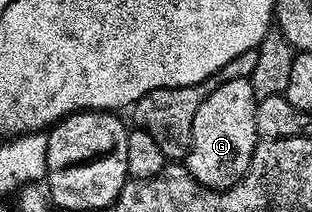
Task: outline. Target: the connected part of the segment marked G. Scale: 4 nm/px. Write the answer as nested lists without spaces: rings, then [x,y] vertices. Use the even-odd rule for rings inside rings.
[[[239,77],[230,79],[214,91],[210,91],[210,95],[206,95],[206,99],[198,107],[198,111],[194,111],[192,145],[188,149],[186,167],[200,185],[205,185],[207,189],[229,189],[231,185],[236,185],[244,178],[252,162],[258,140],[254,123],[257,100],[251,80],[247,77]]]

